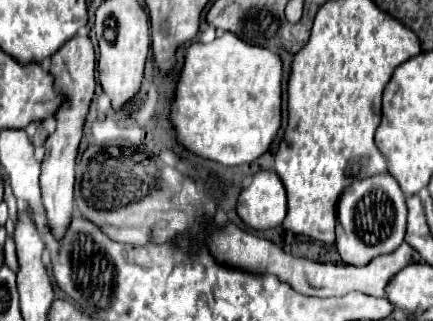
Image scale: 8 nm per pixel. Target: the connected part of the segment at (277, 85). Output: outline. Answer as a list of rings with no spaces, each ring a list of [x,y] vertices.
[[[232,32],[218,34],[210,44],[194,42],[184,52],[184,66],[170,104],[172,126],[178,142],[192,154],[214,160],[224,166],[250,164],[260,158],[280,130],[280,104],[282,104],[282,62],[272,50],[250,46]]]

